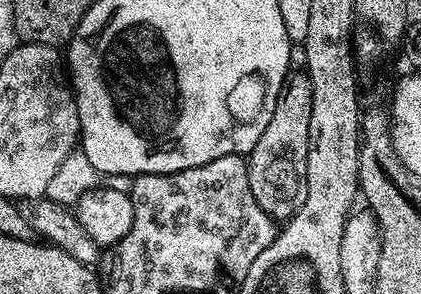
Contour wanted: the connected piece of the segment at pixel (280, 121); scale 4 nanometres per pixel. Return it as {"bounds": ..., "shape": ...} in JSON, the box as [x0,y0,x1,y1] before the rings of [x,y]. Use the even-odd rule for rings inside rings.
{"bounds":[248,72,312,220],"shape":[[[304,72],[291,73],[278,94],[272,120],[248,155],[248,180],[256,204],[270,218],[289,220],[308,196],[308,124],[312,120],[312,84]]]}

